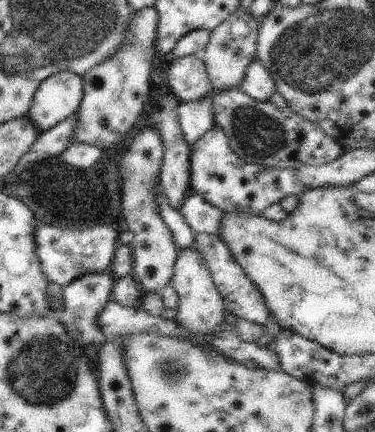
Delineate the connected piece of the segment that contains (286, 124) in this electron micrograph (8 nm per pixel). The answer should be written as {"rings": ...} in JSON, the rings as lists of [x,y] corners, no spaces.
{"rings":[[[240,89],[212,93],[212,106],[215,124],[224,131],[230,148],[244,162],[266,168],[300,170],[302,166],[332,164],[345,153],[334,138],[291,108],[280,109],[270,100],[258,102]]]}

